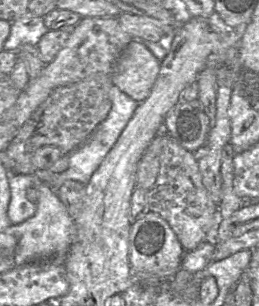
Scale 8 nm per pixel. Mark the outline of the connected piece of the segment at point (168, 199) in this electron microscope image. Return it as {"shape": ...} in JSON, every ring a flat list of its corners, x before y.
{"shape":[[164,131,160,168,154,185,146,193,147,210,168,222,185,251,193,251,204,242,218,243,221,214,202,182,199,157,187,151]]}

